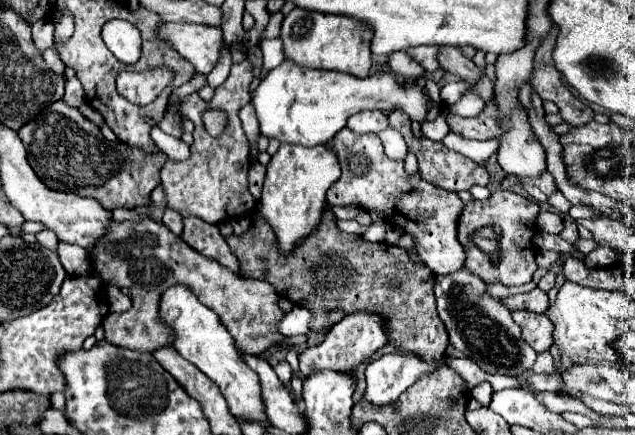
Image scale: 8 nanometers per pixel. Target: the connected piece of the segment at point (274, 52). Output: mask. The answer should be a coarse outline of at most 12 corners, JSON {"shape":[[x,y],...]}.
{"shape":[[262,41],[262,77],[284,61],[282,41]]}

